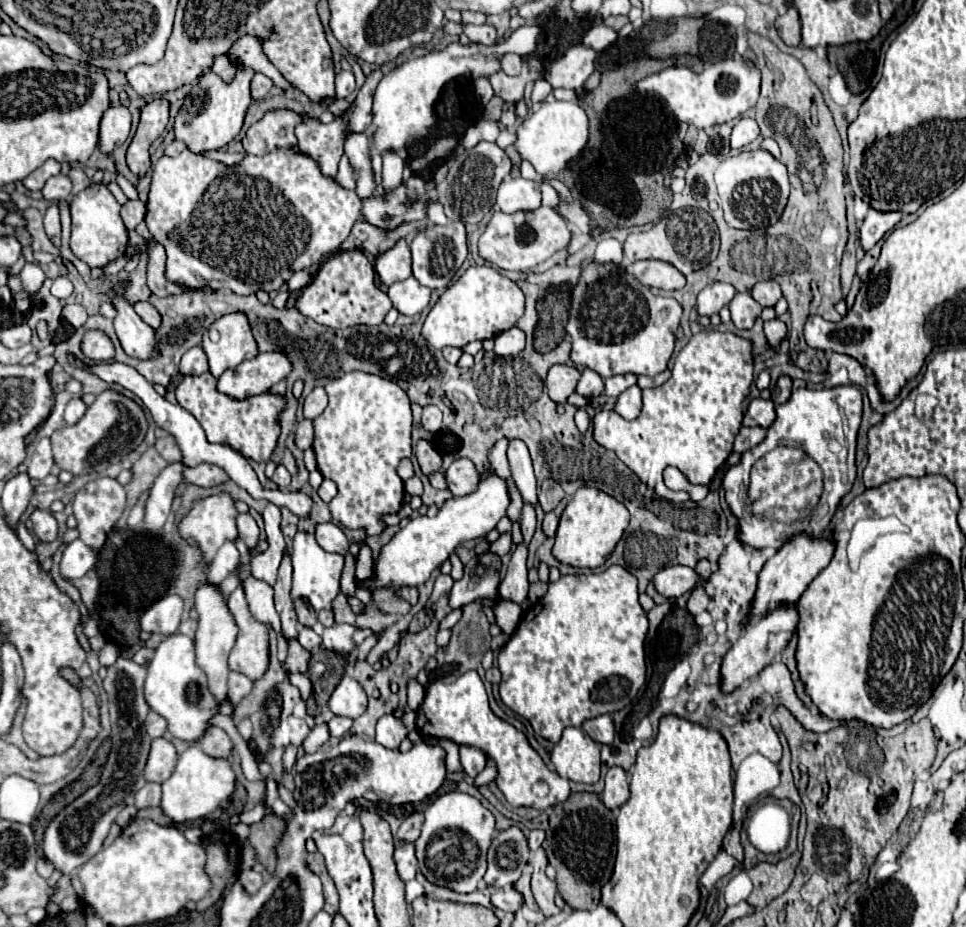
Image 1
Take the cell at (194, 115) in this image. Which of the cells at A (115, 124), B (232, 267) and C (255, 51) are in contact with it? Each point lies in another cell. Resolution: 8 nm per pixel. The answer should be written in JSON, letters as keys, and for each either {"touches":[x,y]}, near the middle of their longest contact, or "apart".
{"A":"apart","B":{"touches":[194,152]},"C":{"touches":[248,68]}}

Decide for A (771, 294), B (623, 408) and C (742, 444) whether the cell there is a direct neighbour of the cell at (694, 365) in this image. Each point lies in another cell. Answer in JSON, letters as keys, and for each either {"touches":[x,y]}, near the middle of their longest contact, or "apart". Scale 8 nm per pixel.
{"A":"apart","B":{"touches":[637,415]},"C":{"touches":[735,437]}}

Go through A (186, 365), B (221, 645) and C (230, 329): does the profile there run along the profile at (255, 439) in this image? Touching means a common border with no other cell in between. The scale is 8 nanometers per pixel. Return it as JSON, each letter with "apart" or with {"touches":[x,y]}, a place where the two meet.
{"A":{"touches":[196,375]},"B":"apart","C":{"touches":[212,374]}}

